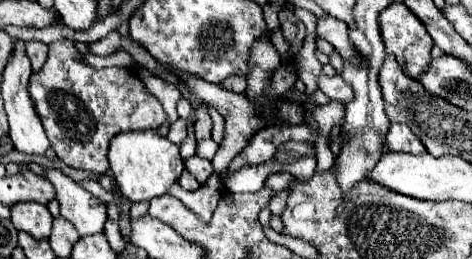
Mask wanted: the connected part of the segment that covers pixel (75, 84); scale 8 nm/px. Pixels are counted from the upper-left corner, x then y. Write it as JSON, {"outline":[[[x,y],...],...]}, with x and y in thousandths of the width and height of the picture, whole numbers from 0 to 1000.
{"outline":[[[155,151],[104,166],[100,236],[78,282],[66,290],[61,320],[61,344],[70,344],[66,382],[74,398],[74,429],[87,452],[108,568],[138,637],[159,653],[218,676],[231,660],[231,544],[248,514],[358,483],[345,405],[307,344],[290,282],[278,290],[273,266],[256,259],[201,266],[176,243]]]}

